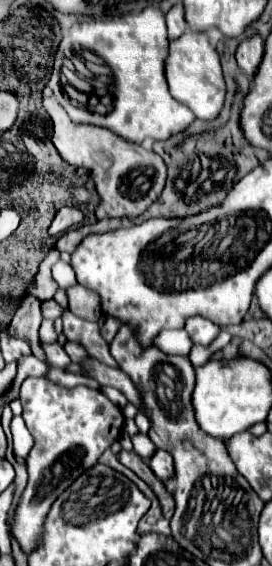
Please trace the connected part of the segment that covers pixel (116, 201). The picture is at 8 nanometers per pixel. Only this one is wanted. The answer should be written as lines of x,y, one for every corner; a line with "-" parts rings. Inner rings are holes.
43,97
43,107
53,121
53,145
59,151
61,159
69,165
83,167
89,171
89,177
95,183
95,191
99,195
99,205
95,209
97,219
109,217
137,217
141,215
163,191
167,179
167,167
163,159
123,137
111,133
109,129
97,125
77,125
69,119
65,109
53,99
-
99,137
103,143
99,143

